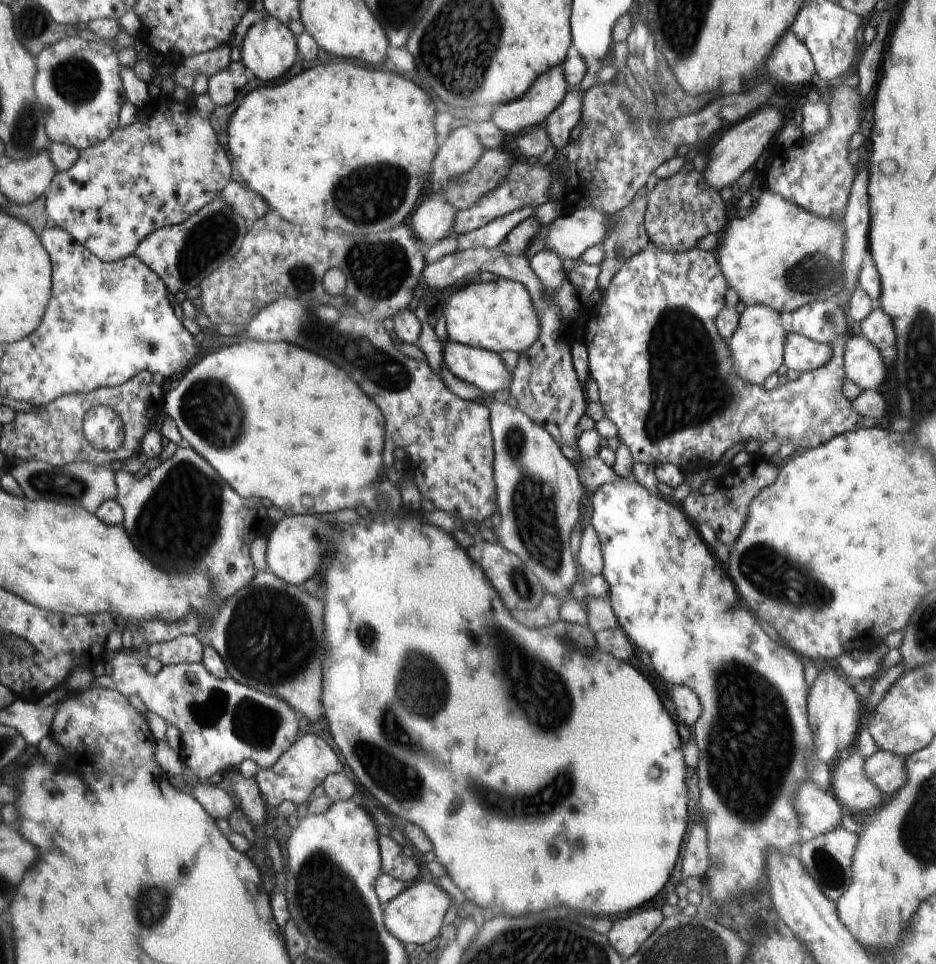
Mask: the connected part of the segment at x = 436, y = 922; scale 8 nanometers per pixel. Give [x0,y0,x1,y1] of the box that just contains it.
[382,878,451,944]

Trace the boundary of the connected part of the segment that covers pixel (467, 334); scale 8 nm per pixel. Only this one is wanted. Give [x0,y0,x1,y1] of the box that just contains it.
[443,277,540,354]

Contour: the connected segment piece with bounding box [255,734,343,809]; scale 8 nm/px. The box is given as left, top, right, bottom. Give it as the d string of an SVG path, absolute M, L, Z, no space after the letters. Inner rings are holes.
M305 734L296 739L270 768L261 769L255 779L266 803L279 806L282 802L290 800L303 809L312 797L316 786L323 784L329 774L342 772L342 764L328 743L316 734Z

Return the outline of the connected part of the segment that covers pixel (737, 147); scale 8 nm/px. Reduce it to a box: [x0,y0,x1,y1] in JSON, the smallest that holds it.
[702,106,785,191]

